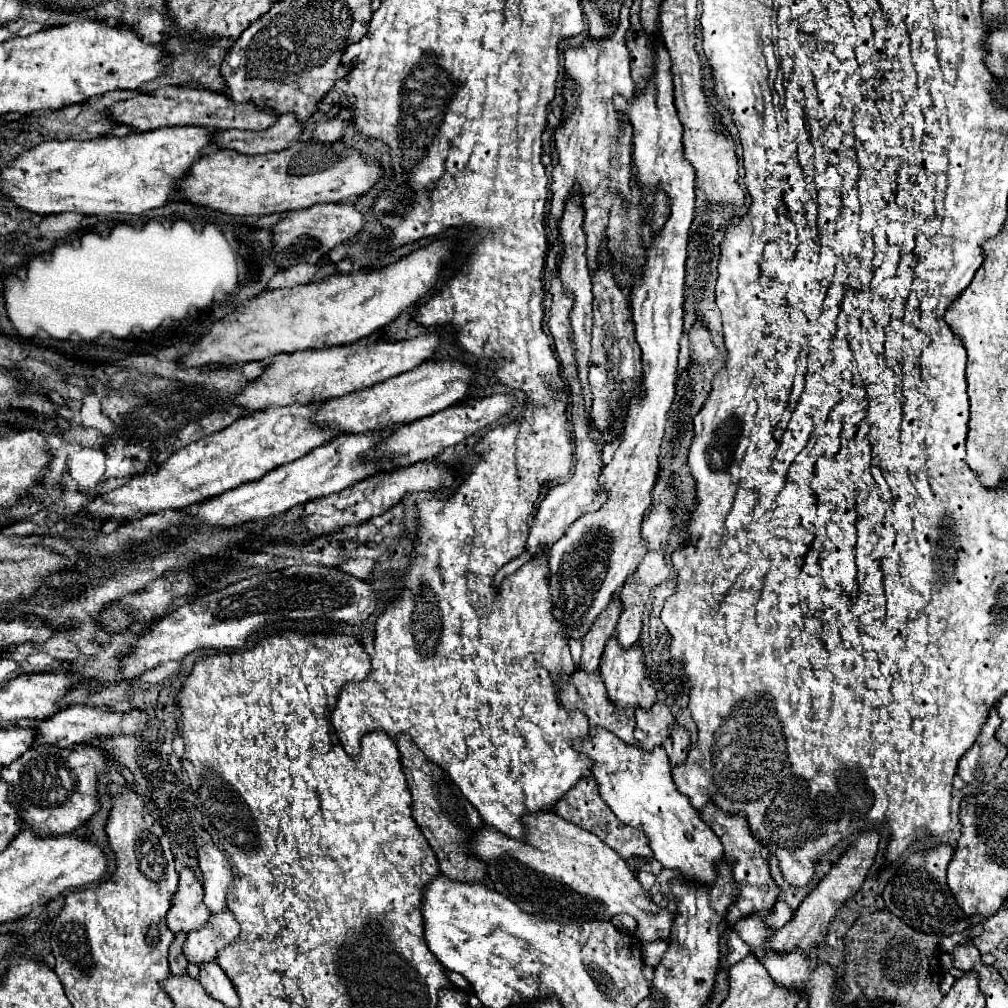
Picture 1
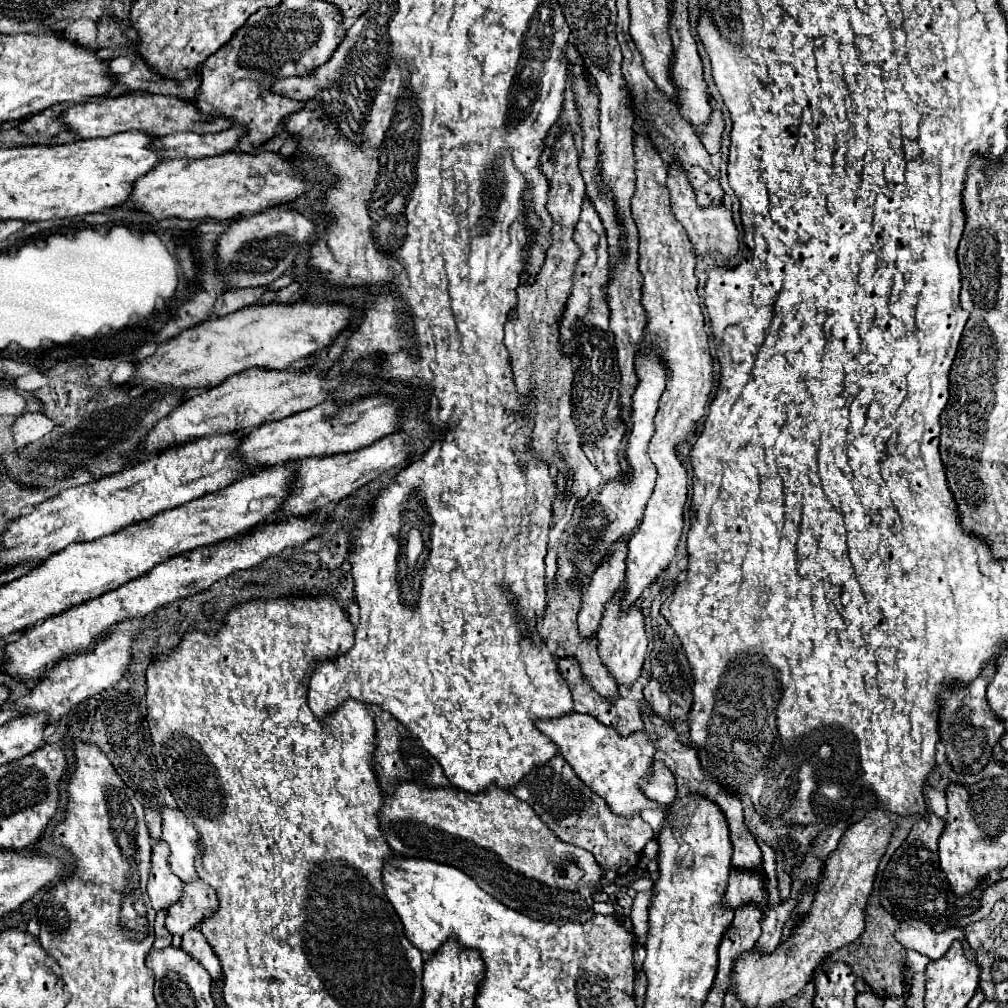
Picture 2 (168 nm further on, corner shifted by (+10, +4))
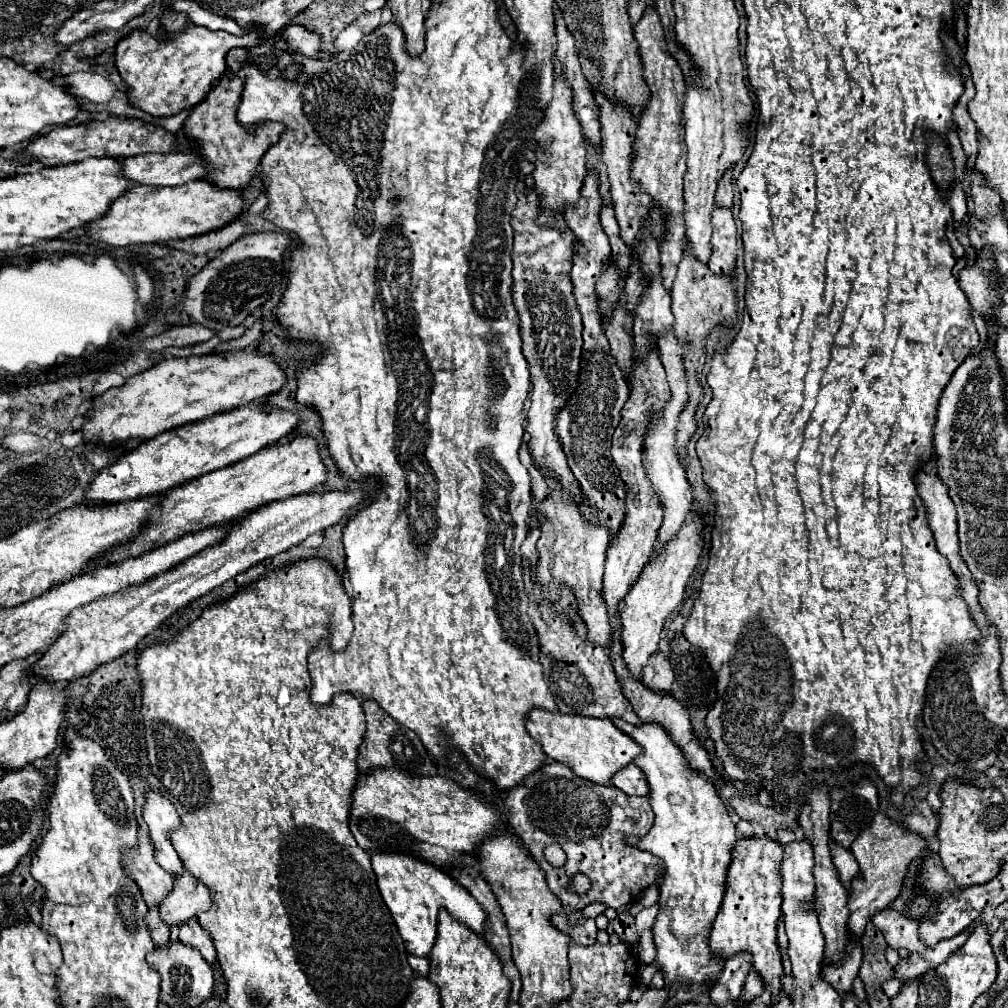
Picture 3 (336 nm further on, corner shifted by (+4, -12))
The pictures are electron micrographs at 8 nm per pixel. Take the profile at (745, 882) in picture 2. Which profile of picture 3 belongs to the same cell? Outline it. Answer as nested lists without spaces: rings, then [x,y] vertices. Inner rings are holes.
[[[739,838],[735,844],[731,868],[727,874],[727,892],[723,908],[711,928],[711,948],[719,948],[723,956],[747,950],[755,956],[753,970],[757,970],[765,984],[771,986],[771,1006],[777,1004],[781,992],[781,952],[777,944],[777,920],[781,916],[781,876],[779,864],[783,860],[783,848],[769,838]]]

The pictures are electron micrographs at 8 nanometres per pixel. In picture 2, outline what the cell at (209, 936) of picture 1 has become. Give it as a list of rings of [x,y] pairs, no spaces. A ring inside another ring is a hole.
[[[201,878],[183,886],[183,898],[171,904],[167,910],[165,926],[171,934],[185,934],[187,930],[199,928],[203,916],[217,908],[217,896],[209,884]]]

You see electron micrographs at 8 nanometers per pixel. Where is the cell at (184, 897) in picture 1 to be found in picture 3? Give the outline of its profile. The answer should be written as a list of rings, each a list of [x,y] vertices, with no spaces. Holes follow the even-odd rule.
[[[135,812],[138,822],[138,844],[135,852],[130,853],[125,850],[123,864],[127,868],[127,873],[135,882],[149,908],[156,906],[167,897],[173,890],[175,878],[163,870],[155,860],[155,846],[153,846],[148,835],[147,824],[139,820],[139,812]]]

